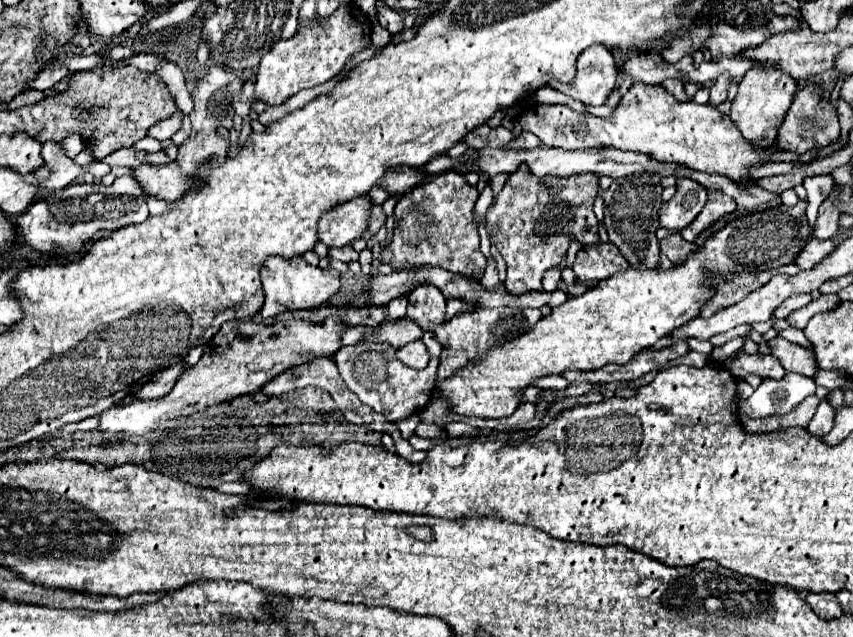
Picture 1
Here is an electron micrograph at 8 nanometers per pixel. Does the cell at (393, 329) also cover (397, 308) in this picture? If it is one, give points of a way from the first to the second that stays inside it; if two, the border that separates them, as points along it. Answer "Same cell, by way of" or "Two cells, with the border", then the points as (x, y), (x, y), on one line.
Two cells, with the border (386, 318), (392, 320), (399, 320), (407, 317)

